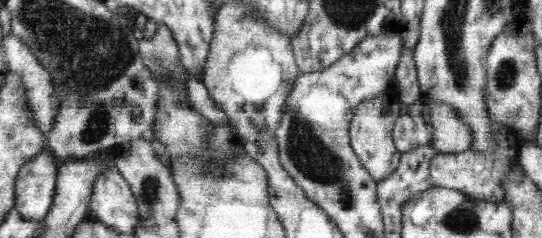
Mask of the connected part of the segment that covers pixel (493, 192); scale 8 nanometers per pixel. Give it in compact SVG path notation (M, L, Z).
M492 121L491 130L494 146L487 153L477 153L473 150L461 153L437 153L430 166L432 186L460 190L473 199L486 200L487 202L503 201L505 191L502 186L502 178L517 162L522 144L516 132L506 124Z

